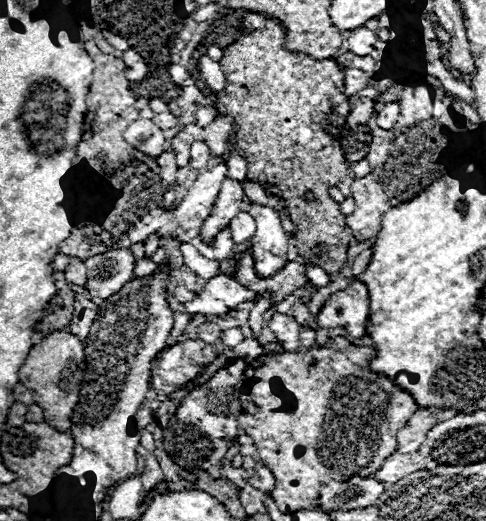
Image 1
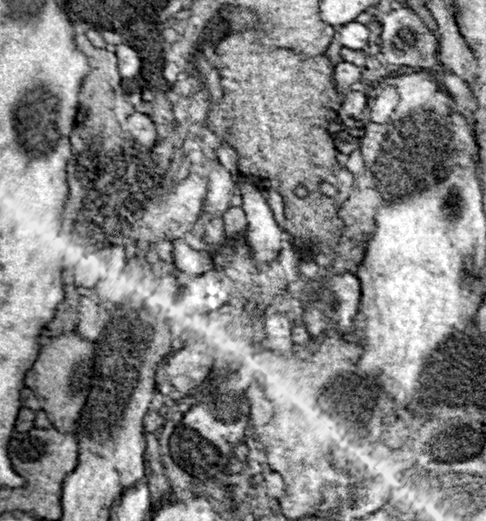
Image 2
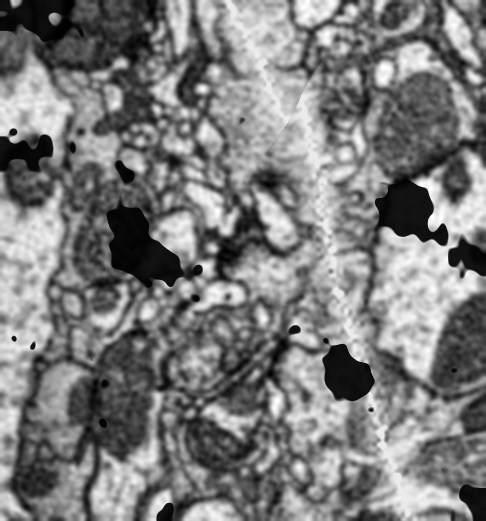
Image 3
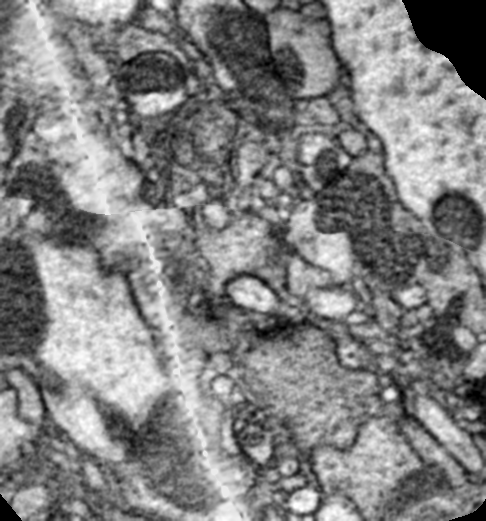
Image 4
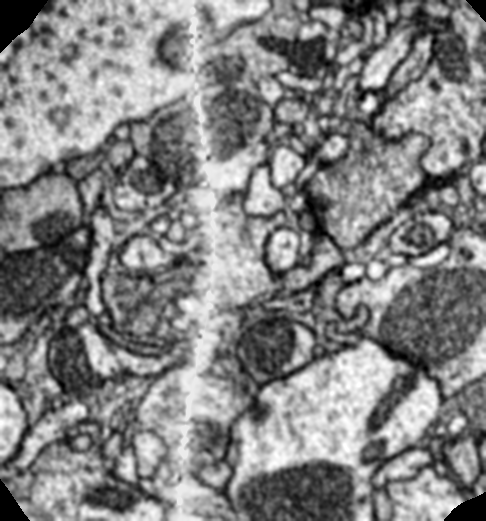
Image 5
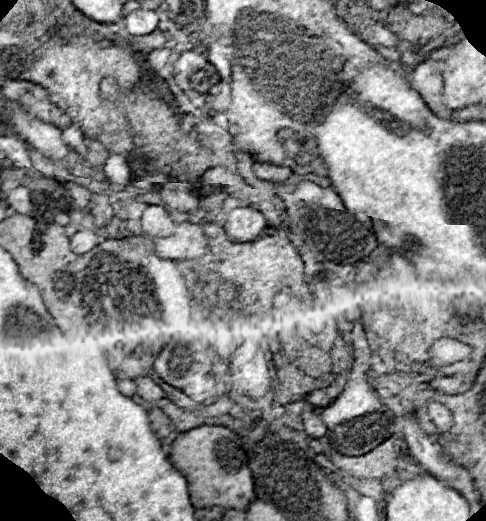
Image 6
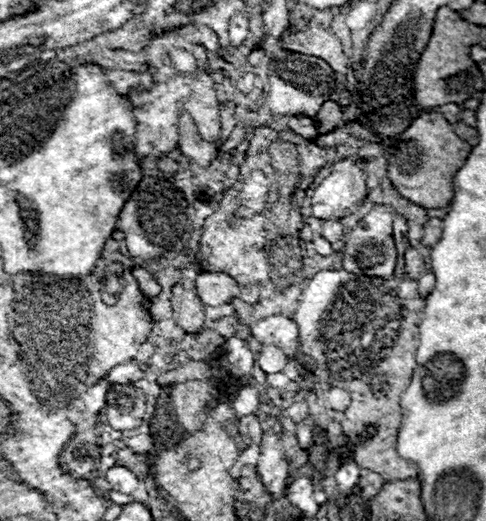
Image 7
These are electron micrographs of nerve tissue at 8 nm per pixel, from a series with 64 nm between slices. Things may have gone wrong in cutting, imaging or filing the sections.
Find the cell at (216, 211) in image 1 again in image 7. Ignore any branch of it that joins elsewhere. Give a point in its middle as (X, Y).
(270, 359)

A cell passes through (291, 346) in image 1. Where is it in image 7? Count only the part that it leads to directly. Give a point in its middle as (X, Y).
(199, 151)

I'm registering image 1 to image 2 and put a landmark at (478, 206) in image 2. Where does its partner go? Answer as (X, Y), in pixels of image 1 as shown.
(485, 212)

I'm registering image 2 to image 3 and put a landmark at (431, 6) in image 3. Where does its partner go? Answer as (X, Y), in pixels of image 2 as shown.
(441, 38)

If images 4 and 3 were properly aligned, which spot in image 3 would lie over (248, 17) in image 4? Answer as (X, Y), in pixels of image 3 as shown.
(102, 439)

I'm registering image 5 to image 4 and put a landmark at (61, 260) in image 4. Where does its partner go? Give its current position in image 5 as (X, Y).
(255, 449)

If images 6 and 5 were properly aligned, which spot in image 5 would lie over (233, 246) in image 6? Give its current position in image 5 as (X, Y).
(260, 238)

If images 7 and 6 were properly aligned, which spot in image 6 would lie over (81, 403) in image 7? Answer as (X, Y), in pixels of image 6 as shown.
(226, 42)

